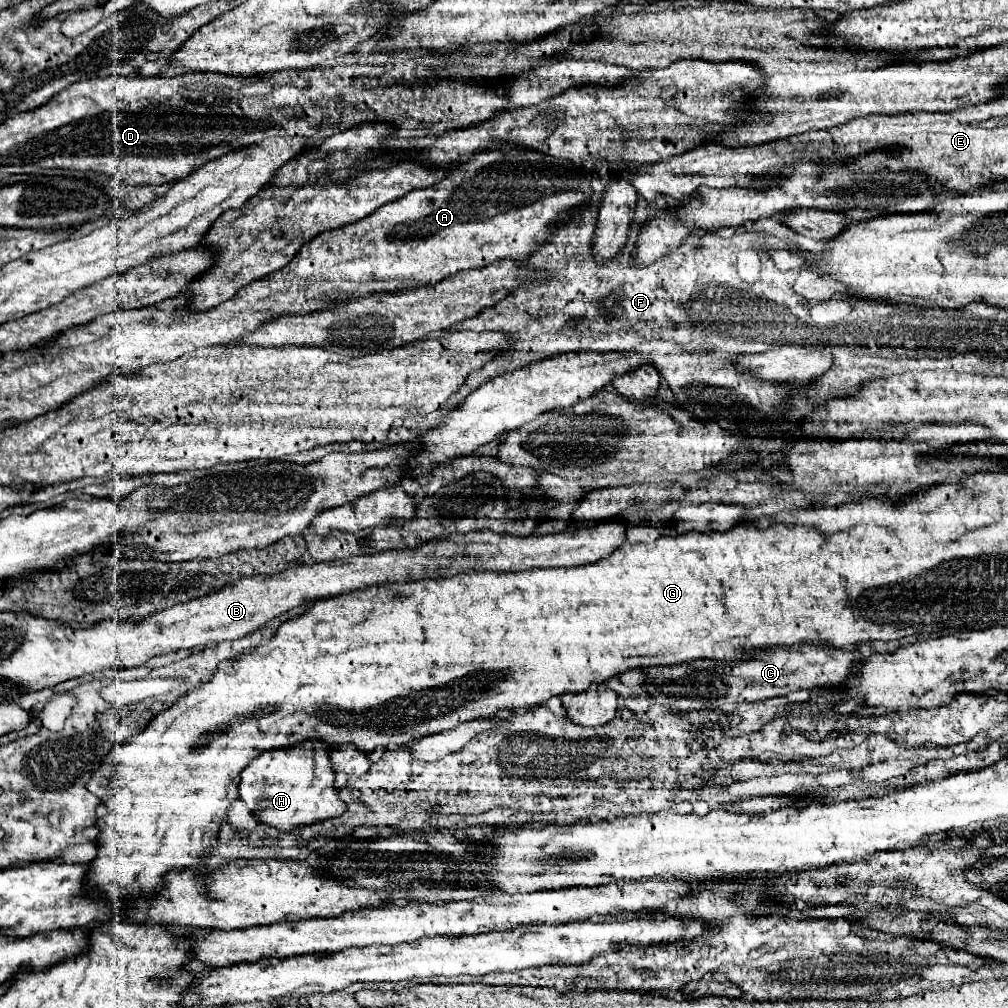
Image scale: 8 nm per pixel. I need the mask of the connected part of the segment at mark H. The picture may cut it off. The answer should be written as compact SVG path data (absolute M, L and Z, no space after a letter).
M304 739L292 747L262 751L242 771L238 789L240 799L246 801L256 817L280 831L292 831L304 823L338 817L348 809L334 787L330 749L320 739Z

